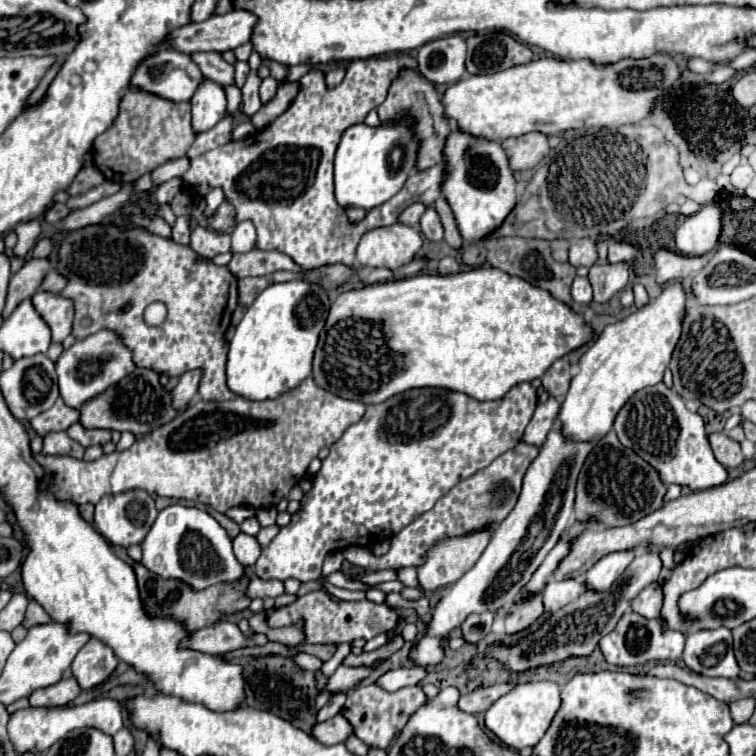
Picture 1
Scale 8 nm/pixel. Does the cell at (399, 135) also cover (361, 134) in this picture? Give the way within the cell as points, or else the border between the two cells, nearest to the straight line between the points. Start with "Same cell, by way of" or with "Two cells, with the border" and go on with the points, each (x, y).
Same cell, by way of (372, 145)

